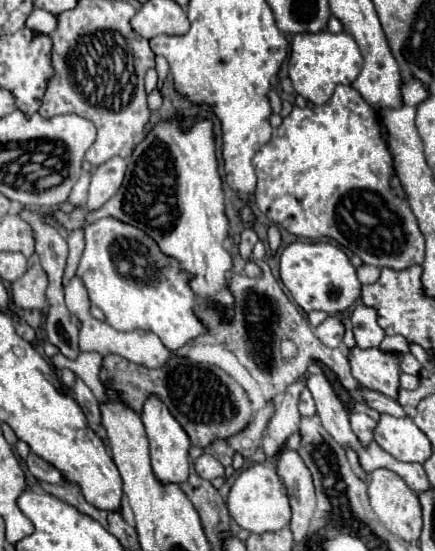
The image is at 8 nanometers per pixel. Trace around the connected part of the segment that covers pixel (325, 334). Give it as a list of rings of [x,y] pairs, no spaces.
[[[326,317],[316,329],[314,329],[316,337],[328,345],[328,347],[338,347],[342,343],[344,337],[344,325],[340,323],[340,319],[336,317]]]

